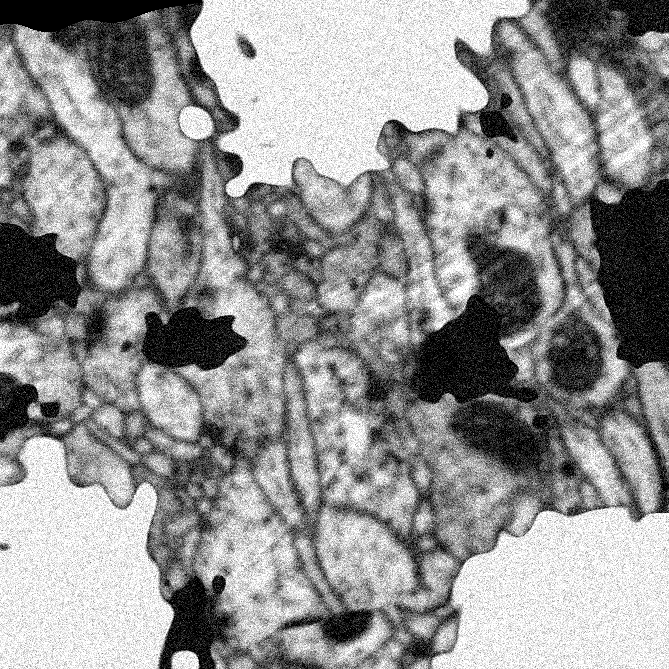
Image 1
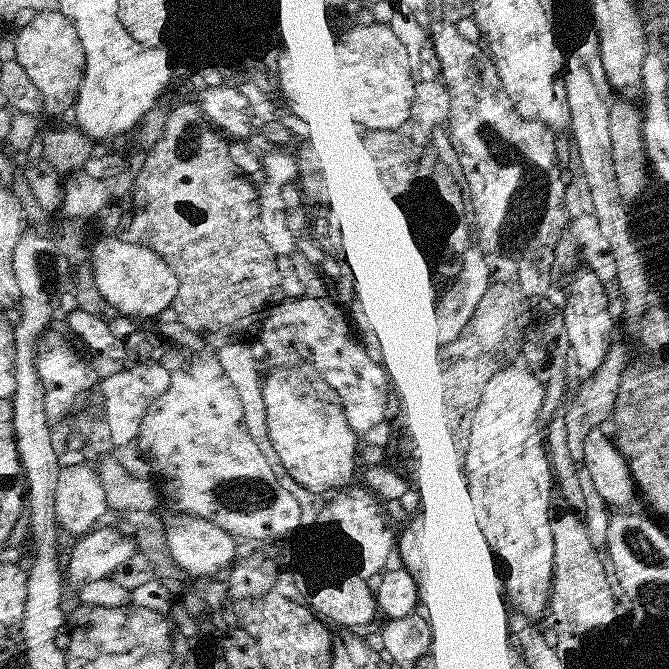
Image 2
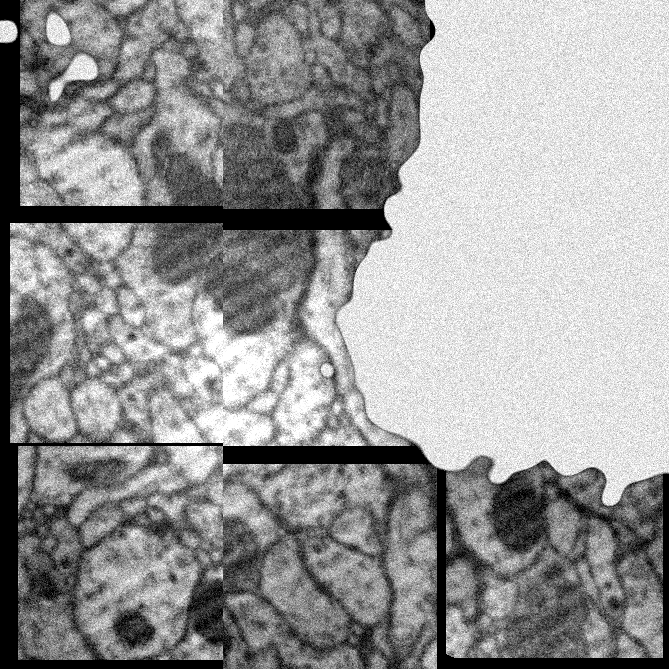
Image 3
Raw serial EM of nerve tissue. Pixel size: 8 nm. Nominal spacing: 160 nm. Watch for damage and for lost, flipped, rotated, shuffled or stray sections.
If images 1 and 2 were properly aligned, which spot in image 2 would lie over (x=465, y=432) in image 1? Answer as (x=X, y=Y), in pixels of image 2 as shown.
(x=465, y=364)

